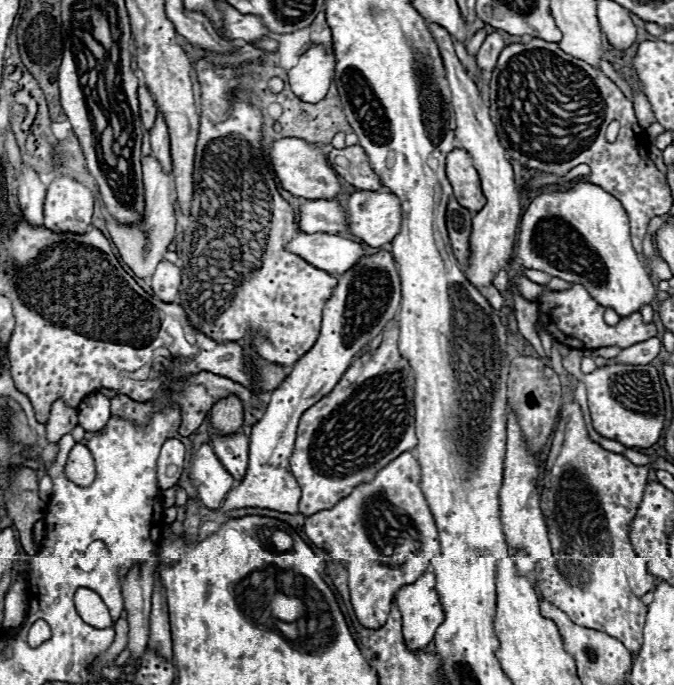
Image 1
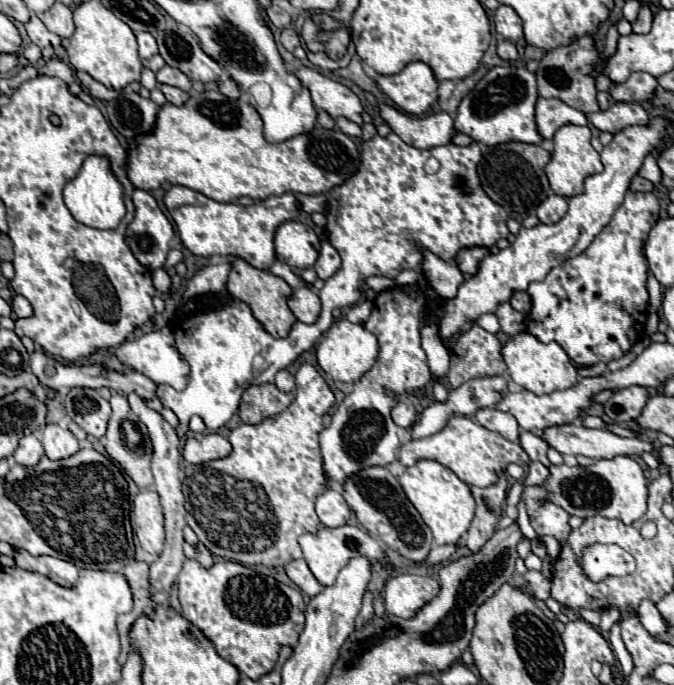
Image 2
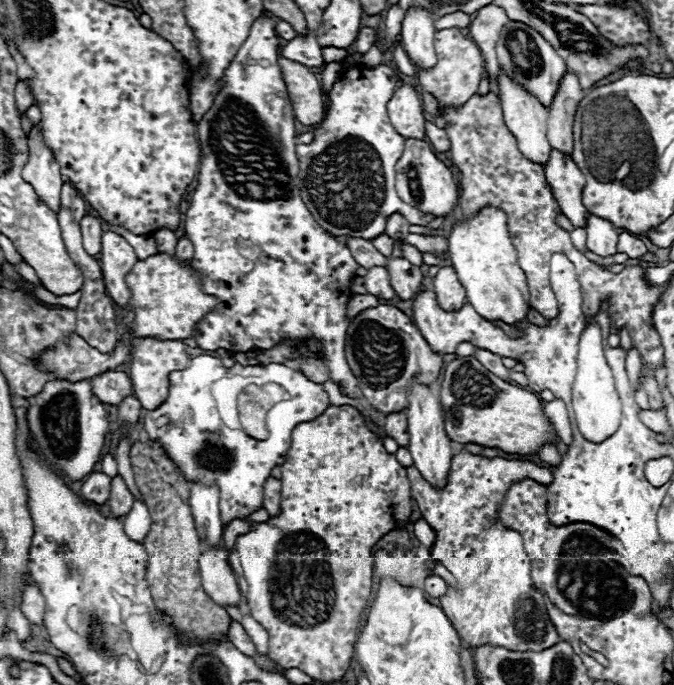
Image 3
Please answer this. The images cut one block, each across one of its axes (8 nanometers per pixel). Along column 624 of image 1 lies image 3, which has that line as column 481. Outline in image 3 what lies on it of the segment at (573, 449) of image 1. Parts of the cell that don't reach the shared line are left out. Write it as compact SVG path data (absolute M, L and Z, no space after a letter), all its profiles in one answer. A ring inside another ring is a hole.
M460 452L452 458L446 488L432 488L414 466L406 470L412 486L412 498L424 520L436 532L436 542L430 556L450 573L456 570L456 562L462 558L482 556L484 560L490 560L488 566L474 568L474 578L478 576L474 582L456 580L463 585L462 588L448 588L448 592L440 598L440 606L460 634L462 646L478 648L490 644L518 652L540 652L560 642L560 636L548 618L544 596L540 590L536 590L530 578L530 558L520 544L522 536L516 530L506 530L496 522L498 504L512 482L532 478L542 484L552 484L554 474L548 468L538 468L532 462L504 458L488 460L468 452Z

